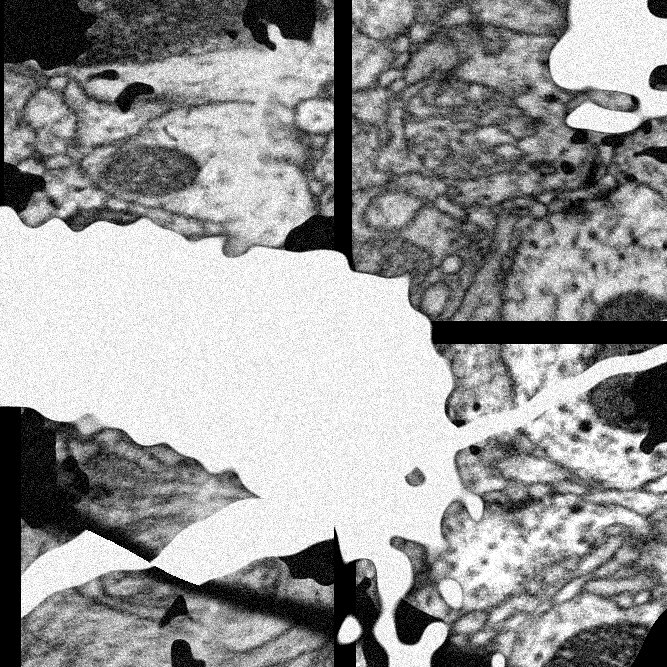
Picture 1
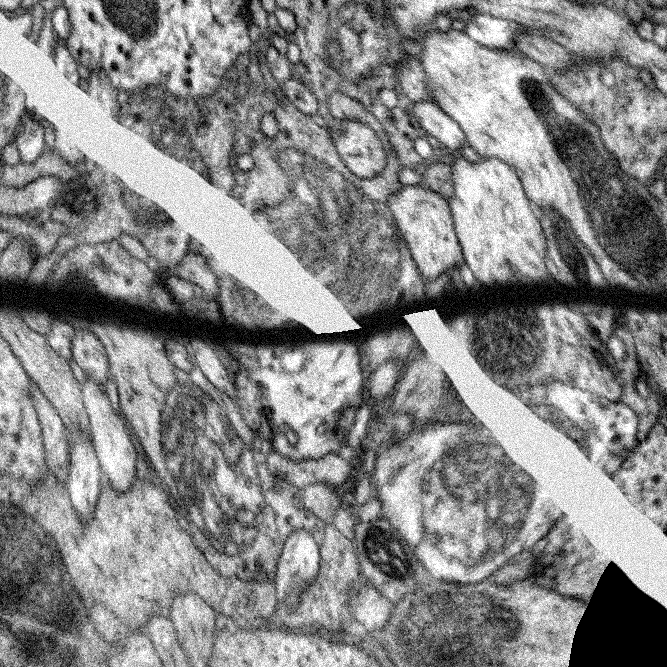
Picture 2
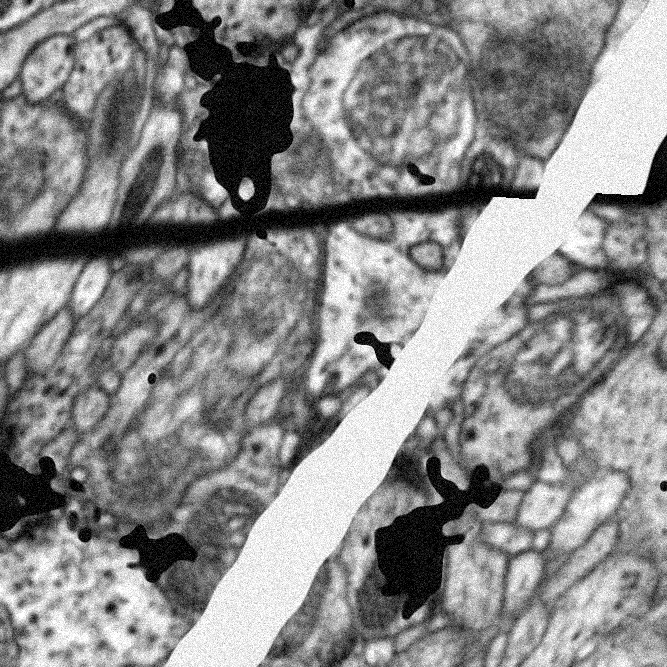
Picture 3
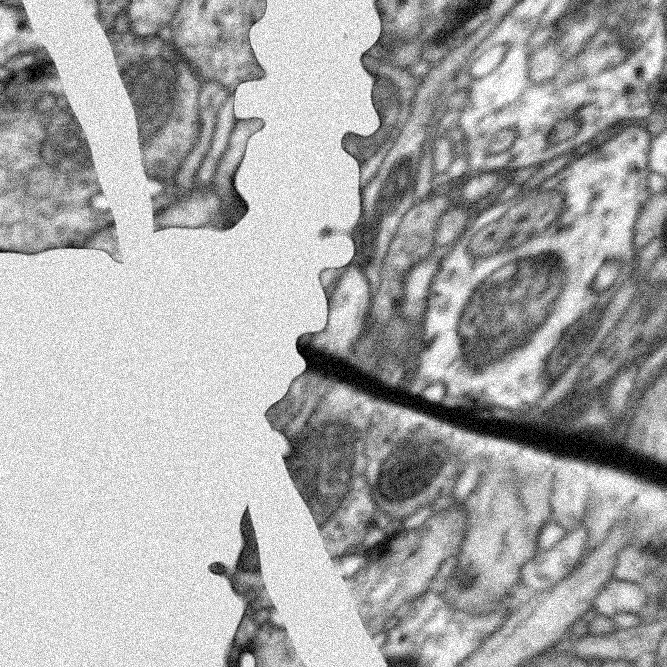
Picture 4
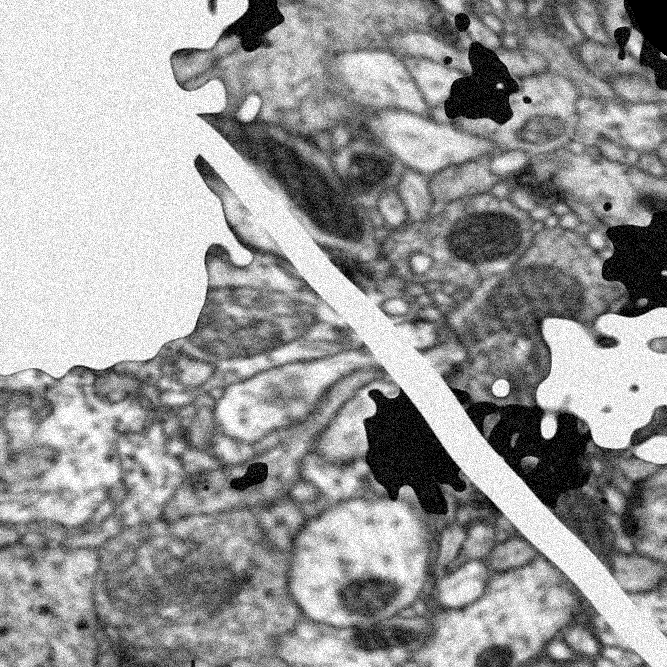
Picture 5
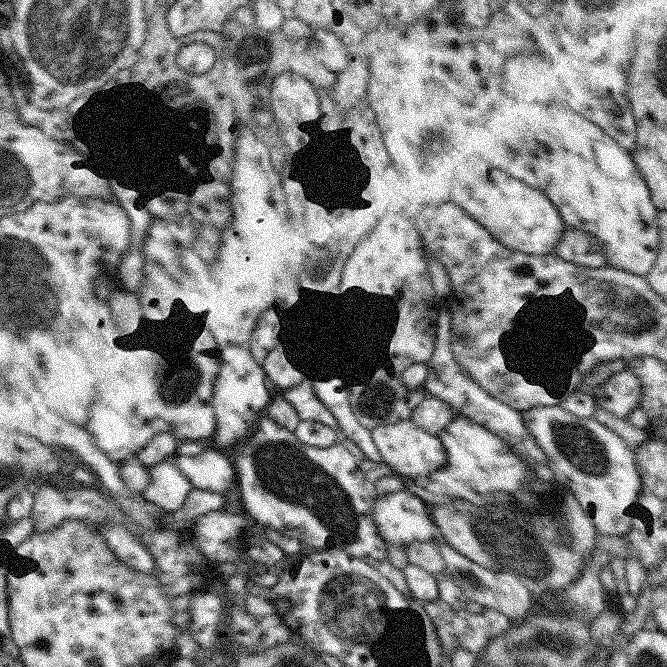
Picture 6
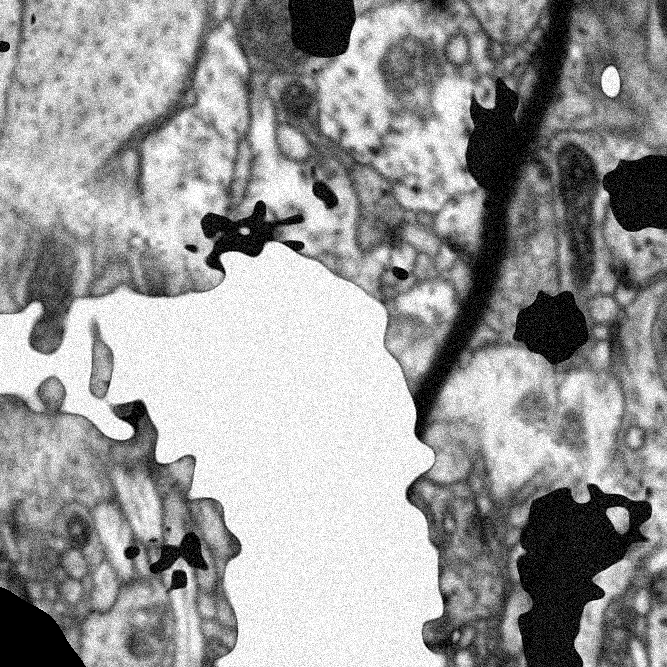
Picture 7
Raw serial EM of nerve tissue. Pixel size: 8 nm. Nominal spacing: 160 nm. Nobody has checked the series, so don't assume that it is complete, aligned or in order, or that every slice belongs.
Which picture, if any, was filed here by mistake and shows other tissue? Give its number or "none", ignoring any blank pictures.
6

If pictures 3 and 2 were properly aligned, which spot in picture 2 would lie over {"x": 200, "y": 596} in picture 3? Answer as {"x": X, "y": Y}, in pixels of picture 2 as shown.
{"x": 141, "y": 95}

